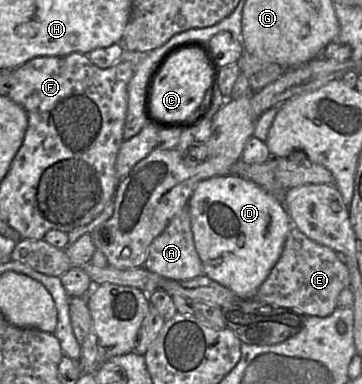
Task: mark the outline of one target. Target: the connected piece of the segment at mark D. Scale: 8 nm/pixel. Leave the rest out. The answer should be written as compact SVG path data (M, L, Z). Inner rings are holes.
M228 174L200 181L188 201L188 209L193 240L203 265L203 274L230 289L239 299L252 300L278 262L293 227L284 204L256 183Z

